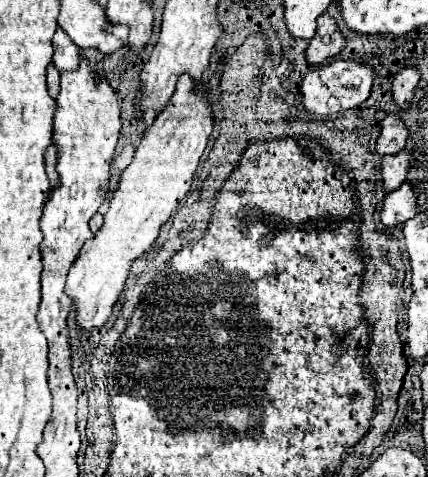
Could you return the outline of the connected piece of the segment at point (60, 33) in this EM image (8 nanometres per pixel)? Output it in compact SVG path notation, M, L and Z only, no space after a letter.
M56 30L54 38L54 66L58 68L60 74L64 74L66 70L76 70L80 66L80 54L78 54L78 46L64 34L64 30Z

